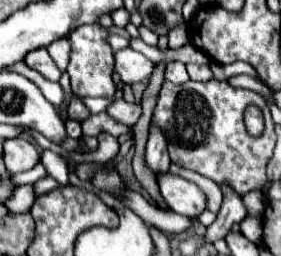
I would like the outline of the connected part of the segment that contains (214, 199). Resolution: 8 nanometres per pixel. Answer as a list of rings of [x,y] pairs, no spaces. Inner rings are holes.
[[[170,166],[170,172],[174,174],[182,174],[184,178],[194,182],[206,195],[207,197],[207,209],[218,213],[223,202],[223,194],[219,186],[212,180],[200,175],[199,173],[193,172],[182,166]]]

